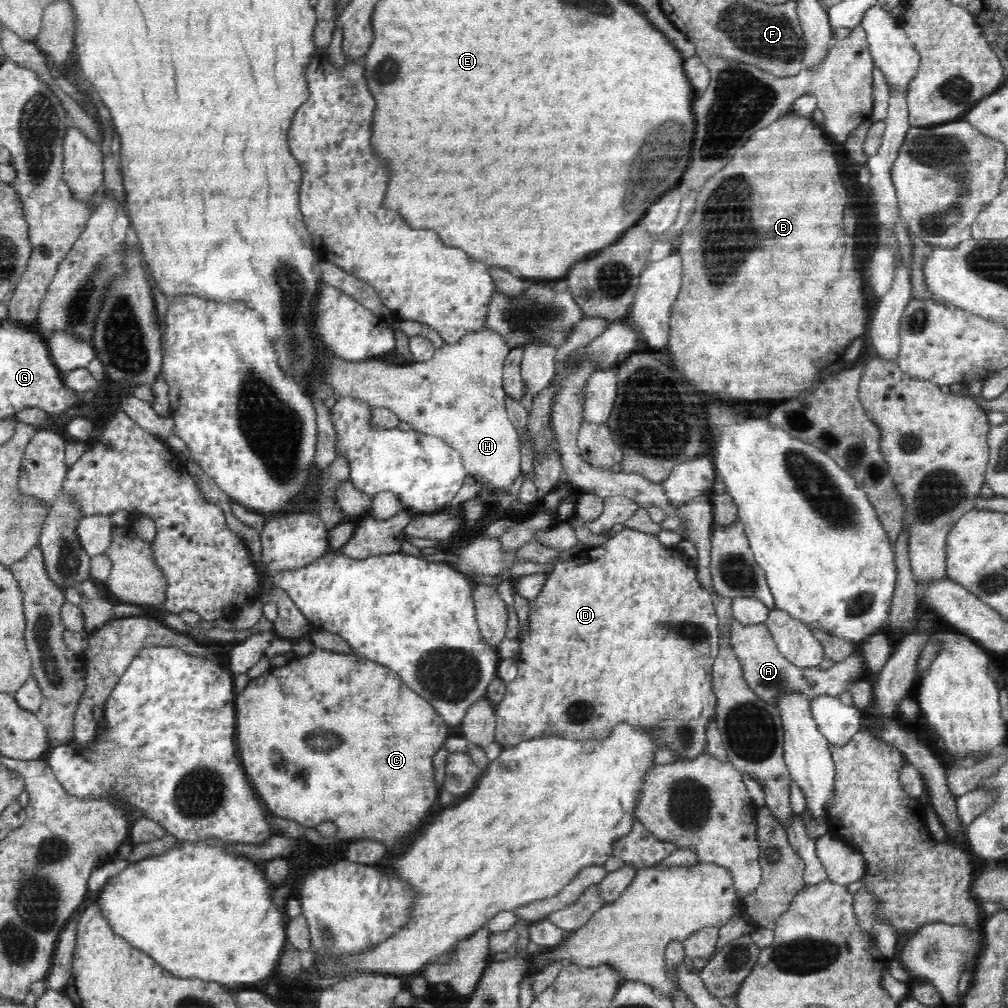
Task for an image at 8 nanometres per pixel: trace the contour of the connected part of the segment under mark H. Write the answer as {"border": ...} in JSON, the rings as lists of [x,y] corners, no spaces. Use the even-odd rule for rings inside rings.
{"border":[[[484,328],[480,332],[465,334],[457,343],[436,349],[434,356],[426,362],[392,365],[378,360],[346,362],[346,359],[330,356],[330,368],[324,372],[324,382],[332,384],[336,394],[353,395],[374,408],[389,408],[415,431],[442,439],[461,454],[468,474],[476,478],[482,476],[494,487],[504,488],[512,485],[521,472],[519,434],[508,416],[503,389],[505,358],[510,351],[498,333]]]}

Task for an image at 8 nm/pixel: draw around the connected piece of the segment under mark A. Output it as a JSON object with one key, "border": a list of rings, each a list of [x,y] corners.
{"border":[[[732,619],[731,630],[727,632],[727,642],[734,649],[734,656],[738,657],[742,667],[743,677],[748,688],[752,689],[758,698],[772,705],[776,705],[782,693],[795,693],[796,691],[806,695],[806,700],[812,700],[818,695],[830,695],[838,697],[848,690],[848,684],[863,678],[867,662],[862,652],[857,651],[854,655],[846,657],[828,670],[821,668],[800,668],[792,664],[779,650],[774,642],[770,630],[764,623],[749,625],[742,624]]]}

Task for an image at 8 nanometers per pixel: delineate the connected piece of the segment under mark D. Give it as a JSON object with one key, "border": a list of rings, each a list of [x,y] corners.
{"border":[[[624,527],[623,530],[614,534],[613,537],[608,538],[608,540],[603,545],[582,551],[570,562],[560,562],[560,564],[556,564],[554,569],[548,573],[546,582],[544,583],[536,598],[532,598],[531,600],[528,599],[528,602],[530,604],[530,610],[528,614],[528,626],[530,628],[528,628],[528,634],[523,636],[521,643],[518,645],[521,647],[521,650],[520,654],[515,657],[517,675],[514,680],[510,682],[510,684],[506,685],[506,693],[502,701],[495,705],[495,715],[497,720],[495,741],[498,744],[501,744],[504,748],[511,747],[520,744],[522,741],[529,741],[531,738],[539,737],[540,735],[552,734],[558,734],[558,736],[566,736],[566,738],[572,738],[574,740],[604,738],[604,736],[608,736],[608,734],[610,734],[610,731],[612,728],[614,728],[614,726],[616,726],[616,724],[618,724],[618,722],[626,720],[626,723],[634,725],[634,728],[640,728],[642,729],[642,732],[650,733],[650,737],[654,737],[654,741],[658,741],[658,743],[660,743],[660,748],[661,742],[664,742],[664,748],[674,748],[674,750],[678,750],[678,752],[680,752],[680,756],[684,758],[684,761],[681,762],[692,762],[694,758],[697,758],[698,760],[702,753],[706,753],[704,752],[704,746],[707,746],[706,733],[708,732],[708,726],[710,726],[714,718],[716,718],[717,712],[717,698],[714,694],[714,691],[712,690],[712,665],[714,664],[714,659],[718,656],[718,651],[720,650],[720,632],[718,632],[719,619],[716,614],[710,592],[708,592],[702,586],[701,582],[698,582],[698,573],[697,568],[695,567],[695,563],[688,560],[683,552],[676,548],[666,548],[664,544],[661,544],[660,540],[658,539],[658,535],[648,534]]]}

